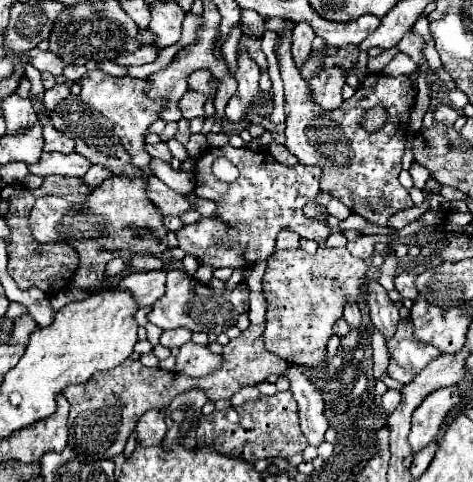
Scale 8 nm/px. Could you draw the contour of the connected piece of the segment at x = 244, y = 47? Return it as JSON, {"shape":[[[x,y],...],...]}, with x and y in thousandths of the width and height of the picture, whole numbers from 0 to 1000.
{"shape":[[[510,73],[510,81],[505,81],[505,110],[522,110],[548,135],[552,147],[564,147],[564,127],[560,127],[556,106],[552,106],[552,77]]]}

